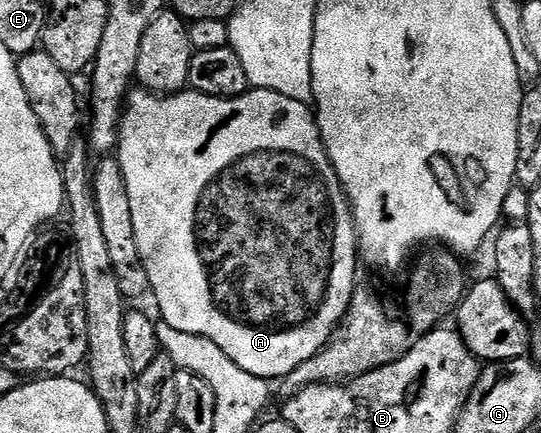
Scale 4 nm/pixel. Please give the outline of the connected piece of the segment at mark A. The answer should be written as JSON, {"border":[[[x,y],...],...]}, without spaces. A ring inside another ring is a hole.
{"border":[[[137,89],[128,96],[123,107],[116,155],[121,162],[120,174],[125,176],[124,198],[127,200],[127,219],[129,215],[133,246],[149,277],[151,295],[157,298],[163,322],[171,325],[171,329],[195,333],[199,337],[215,341],[215,345],[219,345],[219,349],[223,349],[223,353],[227,353],[227,357],[231,357],[231,361],[235,361],[239,369],[247,369],[247,373],[251,373],[254,379],[266,381],[284,380],[296,367],[303,365],[303,361],[315,357],[315,353],[328,345],[329,338],[349,311],[354,291],[359,287],[359,246],[353,209],[349,206],[345,188],[341,186],[329,160],[325,142],[321,140],[317,128],[317,116],[310,104],[260,89],[250,89],[234,99],[207,97],[192,89],[162,96]]]}

